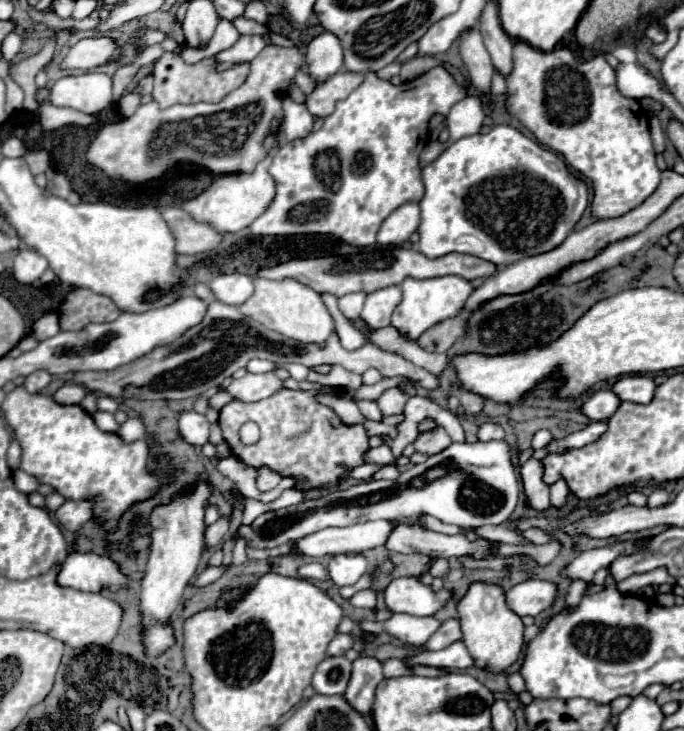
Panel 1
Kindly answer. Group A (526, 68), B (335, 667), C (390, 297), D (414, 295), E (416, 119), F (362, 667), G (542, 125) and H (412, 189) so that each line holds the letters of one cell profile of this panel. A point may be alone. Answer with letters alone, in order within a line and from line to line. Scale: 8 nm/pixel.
A G
B
C
D
E H
F

